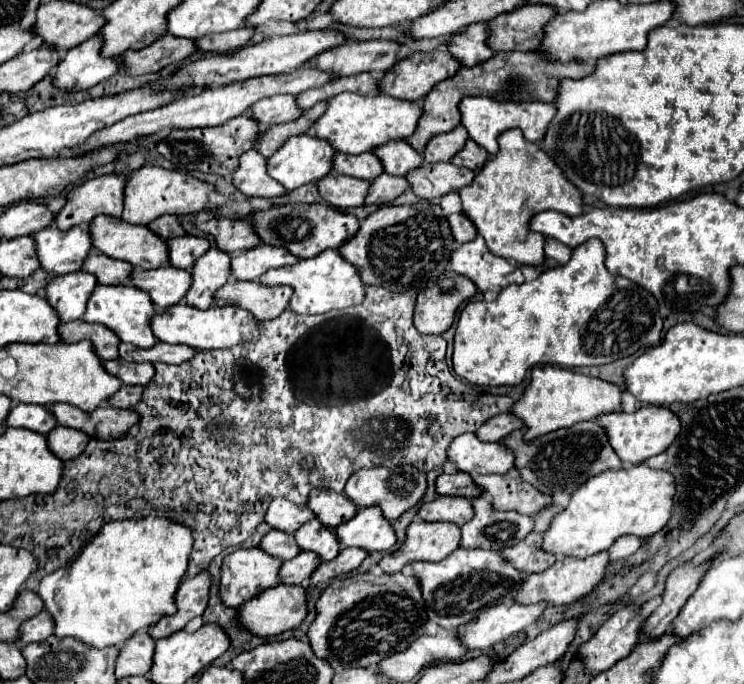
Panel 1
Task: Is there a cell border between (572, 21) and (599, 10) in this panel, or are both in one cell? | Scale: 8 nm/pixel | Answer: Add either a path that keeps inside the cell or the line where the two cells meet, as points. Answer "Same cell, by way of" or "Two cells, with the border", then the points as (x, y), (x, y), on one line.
Same cell, by way of (585, 20)

